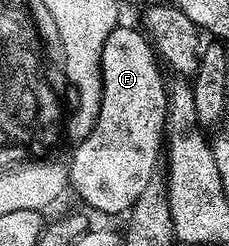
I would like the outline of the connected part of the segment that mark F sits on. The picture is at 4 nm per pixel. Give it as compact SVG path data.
M124 23L117 24L102 47L100 74L102 75L102 103L98 119L88 137L77 140L72 162L67 162L68 184L71 192L76 192L88 209L97 209L113 215L127 214L138 195L144 190L151 175L157 170L156 159L161 158L162 142L166 137L168 123L168 90L166 77L160 74L161 62L158 60L152 42L139 28L131 29Z

